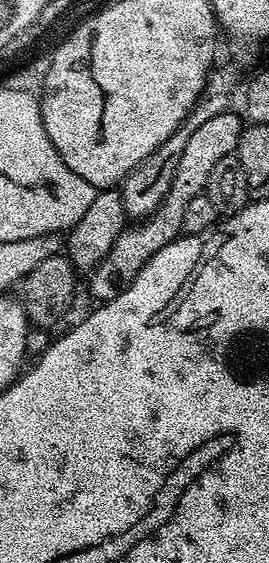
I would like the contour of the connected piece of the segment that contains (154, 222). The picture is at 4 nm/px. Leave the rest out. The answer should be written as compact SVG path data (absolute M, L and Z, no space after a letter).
M228 109L218 113L193 133L186 142L185 149L182 150L176 172L173 173L172 185L170 185L168 195L164 197L163 203L138 224L140 227L131 225L124 229L113 241L109 253L105 254L104 259L86 276L92 300L106 301L120 295L137 277L137 273L146 265L149 257L153 257L153 253L165 249L165 245L169 245L183 234L181 216L184 215L189 201L193 201L193 197L206 192L209 173L213 170L213 165L217 165L217 161L221 161L221 157L236 154L239 139L245 130L245 123L242 118L239 120L233 111Z

